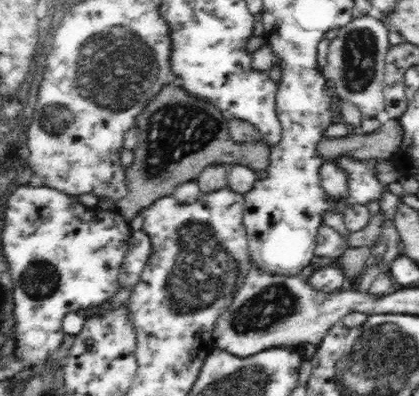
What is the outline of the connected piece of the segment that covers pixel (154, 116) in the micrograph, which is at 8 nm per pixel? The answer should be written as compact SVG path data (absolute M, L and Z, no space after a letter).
M181 85L165 86L136 119L139 141L135 160L126 169L127 196L116 201L116 210L130 223L156 200L172 196L183 183L195 181L201 171L214 164L243 165L267 171L272 147L266 141L238 143L229 136L228 119L206 99L195 98Z

